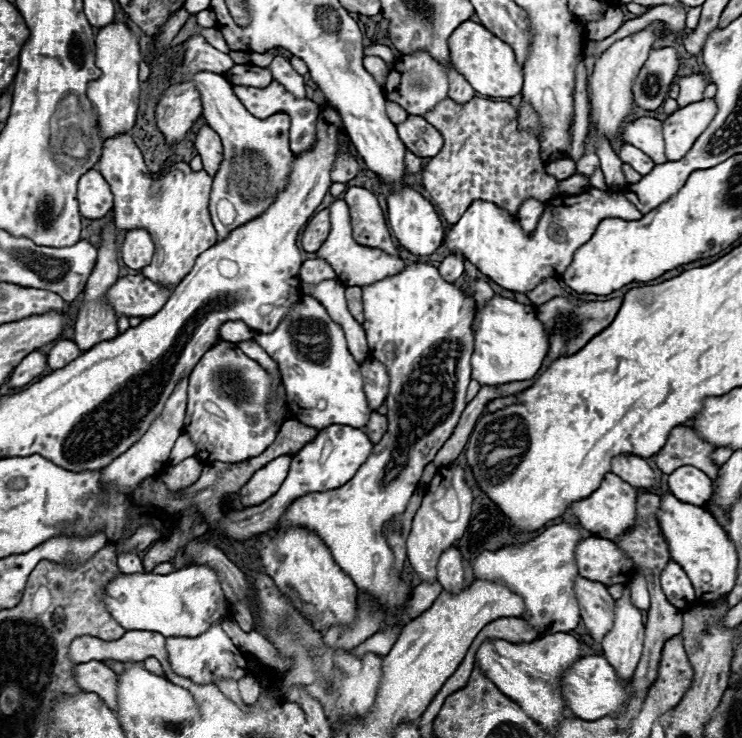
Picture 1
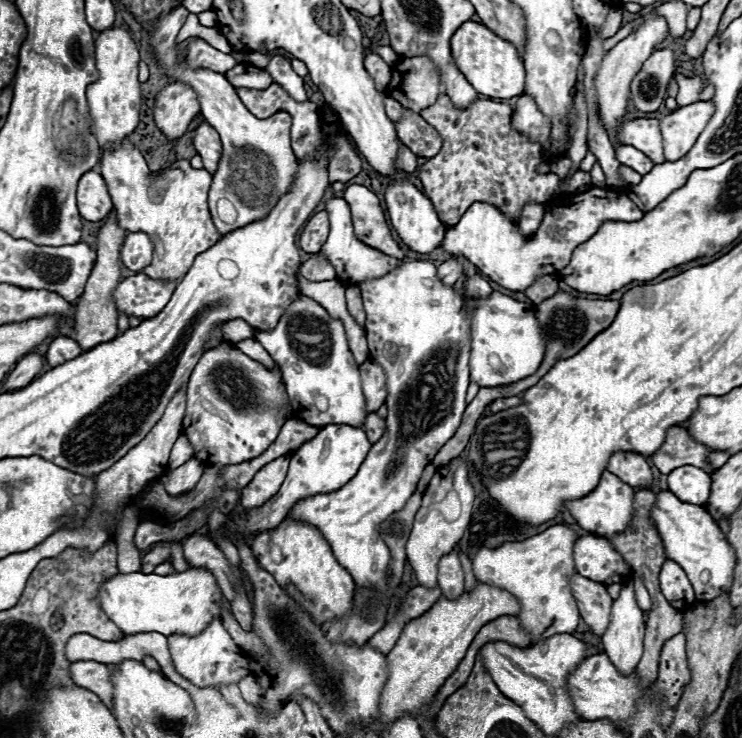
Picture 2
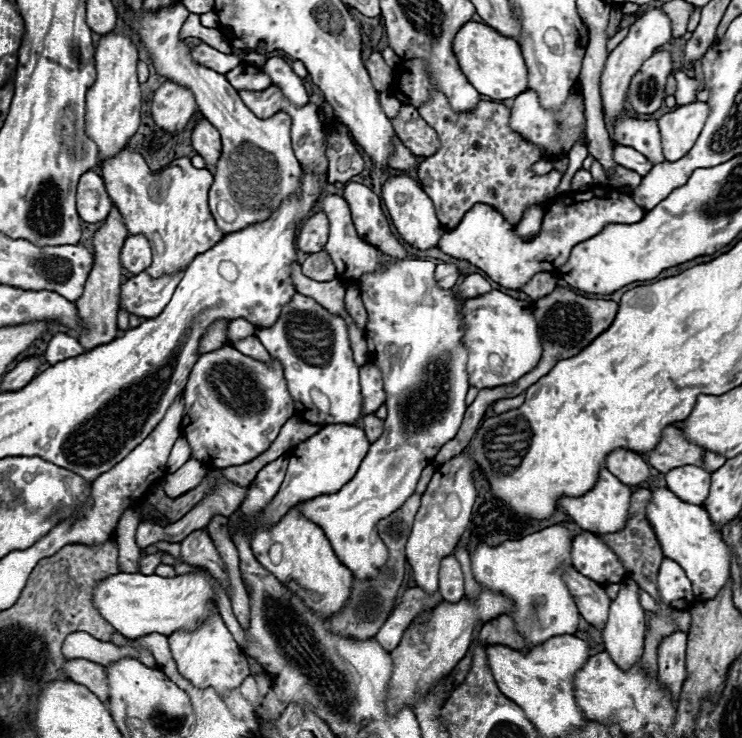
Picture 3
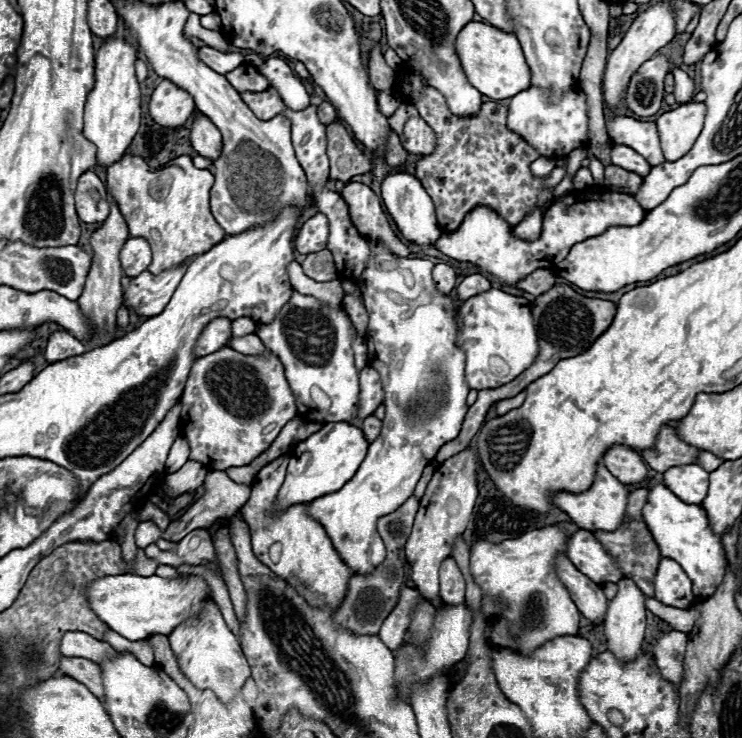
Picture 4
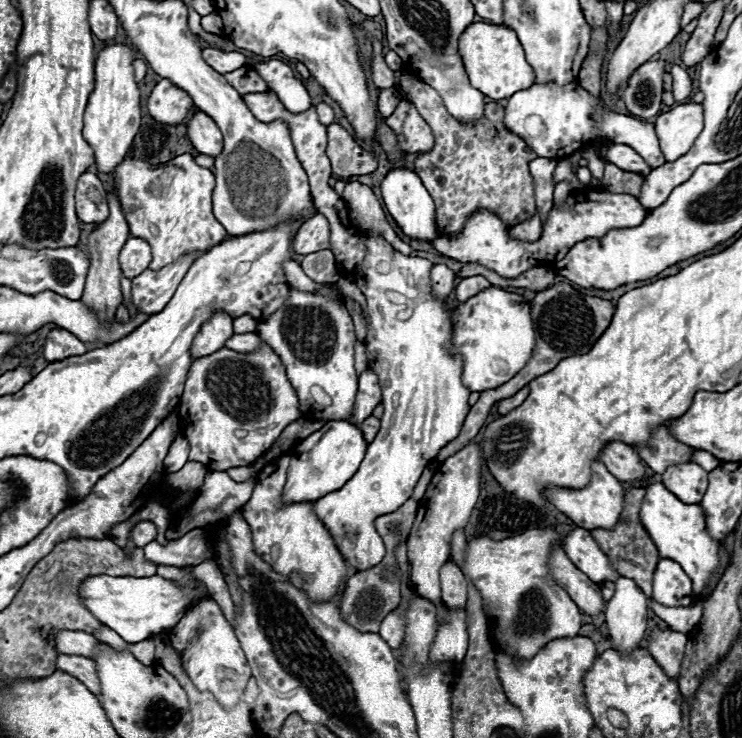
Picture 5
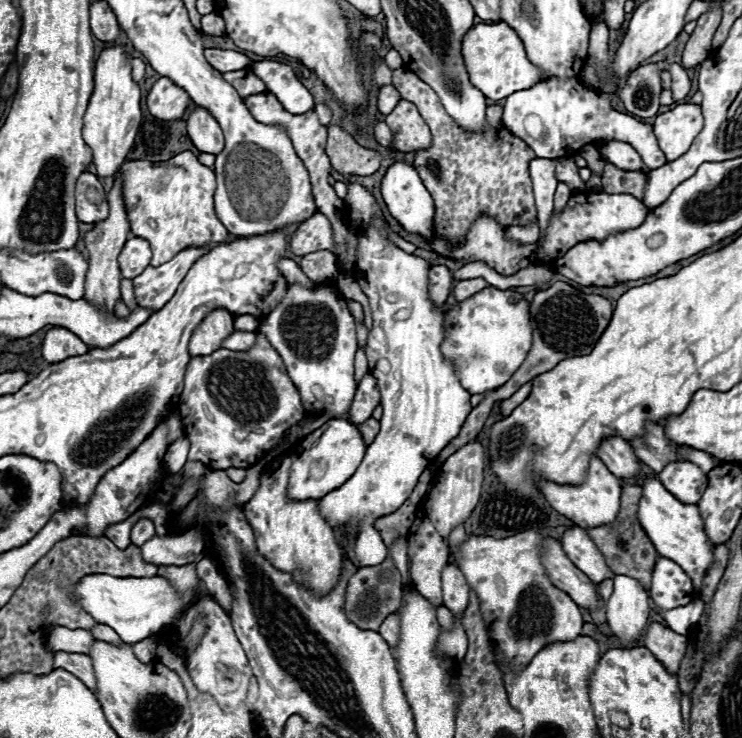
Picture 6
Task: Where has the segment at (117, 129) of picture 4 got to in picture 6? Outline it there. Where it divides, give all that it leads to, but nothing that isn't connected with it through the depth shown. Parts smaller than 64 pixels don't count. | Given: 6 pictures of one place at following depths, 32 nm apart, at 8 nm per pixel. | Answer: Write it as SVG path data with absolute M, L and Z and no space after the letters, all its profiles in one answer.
M110 46L102 50L96 62L94 74L94 92L88 102L88 110L84 114L84 142L92 148L92 164L96 176L110 178L118 172L118 168L126 162L126 154L134 144L134 136L140 128L142 112L140 112L140 88L132 80L128 52L120 46Z

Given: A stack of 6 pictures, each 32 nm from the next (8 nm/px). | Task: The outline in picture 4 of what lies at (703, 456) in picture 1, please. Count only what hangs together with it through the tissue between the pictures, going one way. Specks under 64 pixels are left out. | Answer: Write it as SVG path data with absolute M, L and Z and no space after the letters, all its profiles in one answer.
M662 426L656 442L652 448L640 450L640 456L644 458L644 462L656 470L656 472L666 472L672 466L680 466L680 464L696 464L696 456L698 456L698 448L692 448L690 444L684 444L674 428L670 426Z

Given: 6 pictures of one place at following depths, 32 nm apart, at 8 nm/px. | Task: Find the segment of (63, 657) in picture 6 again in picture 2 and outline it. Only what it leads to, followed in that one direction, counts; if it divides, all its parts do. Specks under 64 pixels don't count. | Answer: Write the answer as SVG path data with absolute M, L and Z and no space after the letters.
M78 660L78 662L70 662L68 672L76 684L98 694L98 698L108 708L112 706L112 682L110 682L108 666L92 660Z

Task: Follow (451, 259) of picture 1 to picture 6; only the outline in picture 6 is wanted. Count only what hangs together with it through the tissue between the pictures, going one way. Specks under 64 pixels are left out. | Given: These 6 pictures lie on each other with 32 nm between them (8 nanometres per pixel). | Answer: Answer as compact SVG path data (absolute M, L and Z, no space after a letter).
M432 266L428 272L428 294L434 306L442 306L452 290L452 276L446 266Z

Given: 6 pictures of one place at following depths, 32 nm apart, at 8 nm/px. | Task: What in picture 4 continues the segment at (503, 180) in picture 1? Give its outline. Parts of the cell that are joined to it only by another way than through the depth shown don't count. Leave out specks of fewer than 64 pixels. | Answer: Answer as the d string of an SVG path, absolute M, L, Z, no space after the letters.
M424 86L418 98L414 100L420 116L428 122L428 126L436 134L436 148L432 154L422 156L416 162L416 176L424 184L426 192L432 196L436 204L436 214L438 214L438 226L442 232L456 232L460 224L464 222L466 214L472 212L476 206L486 206L500 214L510 226L520 224L526 214L530 214L536 208L536 198L538 198L538 182L530 172L530 162L539 158L537 150L528 146L518 134L506 128L506 106L498 102L484 102L482 110L476 118L456 118L452 112L448 112L448 106L440 92L436 92L430 86Z

